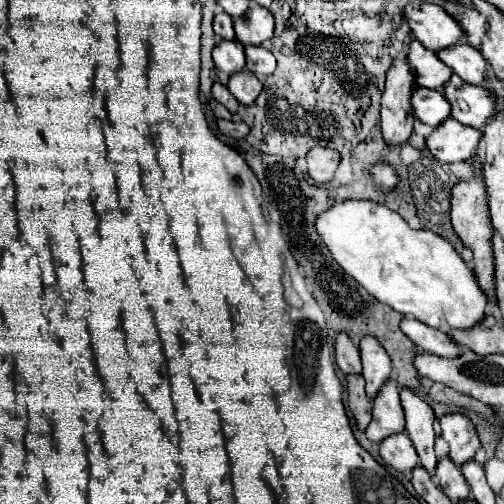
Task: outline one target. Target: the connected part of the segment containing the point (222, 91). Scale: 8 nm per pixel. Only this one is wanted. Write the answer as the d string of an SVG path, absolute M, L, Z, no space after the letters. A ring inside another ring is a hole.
M214 82L214 84L212 84L212 98L218 100L222 106L226 106L226 108L230 110L230 114L234 114L236 108L238 108L236 98L232 98L232 94L228 92L228 88L222 86L220 82Z

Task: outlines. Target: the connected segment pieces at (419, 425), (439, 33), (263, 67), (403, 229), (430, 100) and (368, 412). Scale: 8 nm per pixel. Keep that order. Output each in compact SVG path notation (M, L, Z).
M408 388L400 390L400 400L406 414L406 432L418 452L420 466L432 474L436 468L436 456L434 456L434 412L432 408L414 392Z
M420 2L420 8L408 6L406 18L416 40L432 52L454 46L464 38L462 26L442 6Z
M246 46L246 68L256 76L270 76L276 68L276 58L262 46Z
M346 200L342 204L332 206L332 210L326 210L318 218L316 230L322 236L328 250L332 252L334 260L344 268L346 274L350 274L356 282L360 282L376 300L392 306L396 312L406 316L400 324L402 332L418 348L422 348L428 354L442 356L442 358L458 358L460 356L458 344L446 332L470 330L476 324L480 324L486 316L488 296L480 288L474 270L468 268L468 264L460 258L460 254L452 248L452 244L448 240L444 240L438 234L428 232L428 230L412 230L400 214L392 212L384 204L376 204L370 200Z
M418 88L412 96L412 108L414 108L414 114L424 124L430 124L430 126L438 126L450 116L450 102L440 90Z
M352 374L348 380L348 406L356 418L358 430L366 430L372 420L372 402L364 392L364 378L360 374Z

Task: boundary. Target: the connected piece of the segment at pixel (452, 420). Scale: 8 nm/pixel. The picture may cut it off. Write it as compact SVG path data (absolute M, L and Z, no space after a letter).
M448 414L440 418L442 424L442 438L450 446L450 460L456 466L470 462L480 448L480 440L472 422L464 414Z

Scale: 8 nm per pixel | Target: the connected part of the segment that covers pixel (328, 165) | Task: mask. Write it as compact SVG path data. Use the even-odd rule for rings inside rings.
M312 148L306 154L306 162L308 162L308 176L320 184L326 184L334 178L334 172L340 164L340 154L336 154L330 148Z

